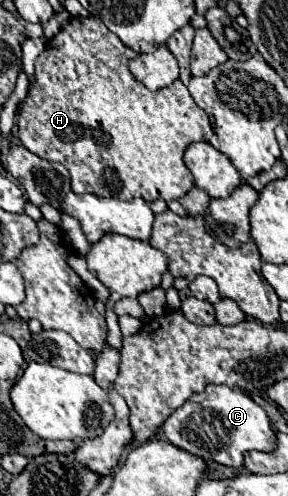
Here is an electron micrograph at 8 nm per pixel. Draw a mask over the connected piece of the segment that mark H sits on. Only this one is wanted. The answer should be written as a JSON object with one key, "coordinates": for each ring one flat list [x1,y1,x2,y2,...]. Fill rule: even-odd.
{"coordinates":[[72,16,70,22,64,26,64,30,60,30,54,38,48,40,44,52,34,60,34,82,30,82,30,90,26,94,26,98,20,102,18,106,18,138,22,142,24,148,28,148,30,152,38,154,40,158,46,158,50,162,60,162,68,168,70,176,72,176,72,192,76,194,96,194,96,196,104,196,104,198,120,198,120,200,132,200,132,198,144,198,146,202,152,202,156,198,162,198,166,202,170,200,178,200,182,198,192,186,194,186,194,178,190,174,190,170,184,166,184,150,186,146,190,146,192,142,200,142,212,136,212,124,208,114,204,114,204,110,200,110,200,106,196,106,196,102,192,100,188,88,176,80,170,86,162,88,162,90,148,90,144,84,140,84,128,70,128,58,124,56,126,46,120,42,120,38,116,38,116,34,112,34,96,16]]}

